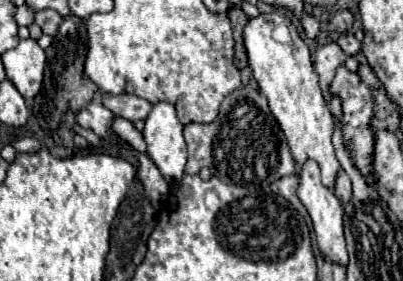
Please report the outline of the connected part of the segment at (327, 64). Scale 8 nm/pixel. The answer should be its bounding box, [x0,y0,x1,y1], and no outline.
[315,42,347,100]

